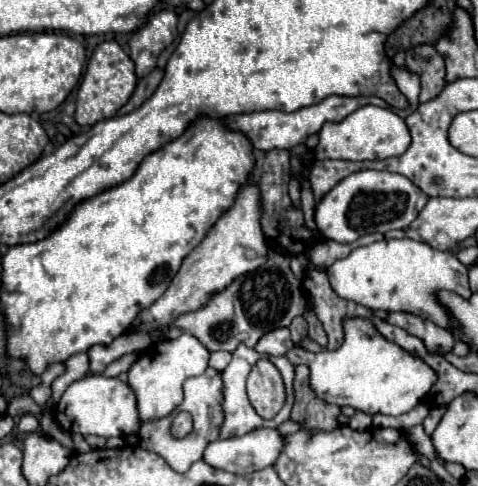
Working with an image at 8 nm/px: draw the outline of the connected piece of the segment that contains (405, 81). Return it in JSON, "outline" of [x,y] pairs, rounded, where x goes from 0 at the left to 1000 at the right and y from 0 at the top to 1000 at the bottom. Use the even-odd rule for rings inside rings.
{"outline":[[[822,136],[822,140],[818,140],[818,156],[826,160],[831,181],[851,198],[851,206],[856,206],[856,214],[860,214],[851,226],[826,226],[826,235],[839,239],[839,243],[851,243],[851,239],[856,239],[860,230],[868,230],[872,218],[877,218],[877,210],[872,210],[872,198],[877,198],[877,152],[868,152],[868,148],[851,144],[851,140]]]}

